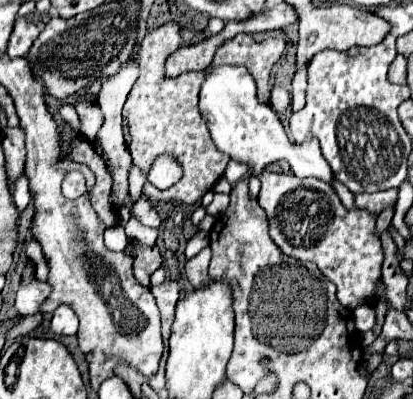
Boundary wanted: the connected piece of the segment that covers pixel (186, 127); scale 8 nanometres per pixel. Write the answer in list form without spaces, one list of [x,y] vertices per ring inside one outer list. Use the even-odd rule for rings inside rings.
[[[169,21],[145,35],[141,49],[137,51],[137,65],[141,73],[123,107],[123,129],[135,167],[139,167],[145,175],[159,155],[169,155],[183,167],[183,177],[175,185],[161,191],[155,185],[145,183],[143,195],[151,201],[177,201],[193,205],[203,199],[203,195],[211,191],[215,181],[225,173],[229,155],[223,155],[215,147],[209,127],[199,113],[199,91],[203,79],[207,77],[207,69],[183,73],[179,77],[165,77],[165,61],[173,51],[177,51],[177,47],[181,47],[181,33],[183,27]]]

